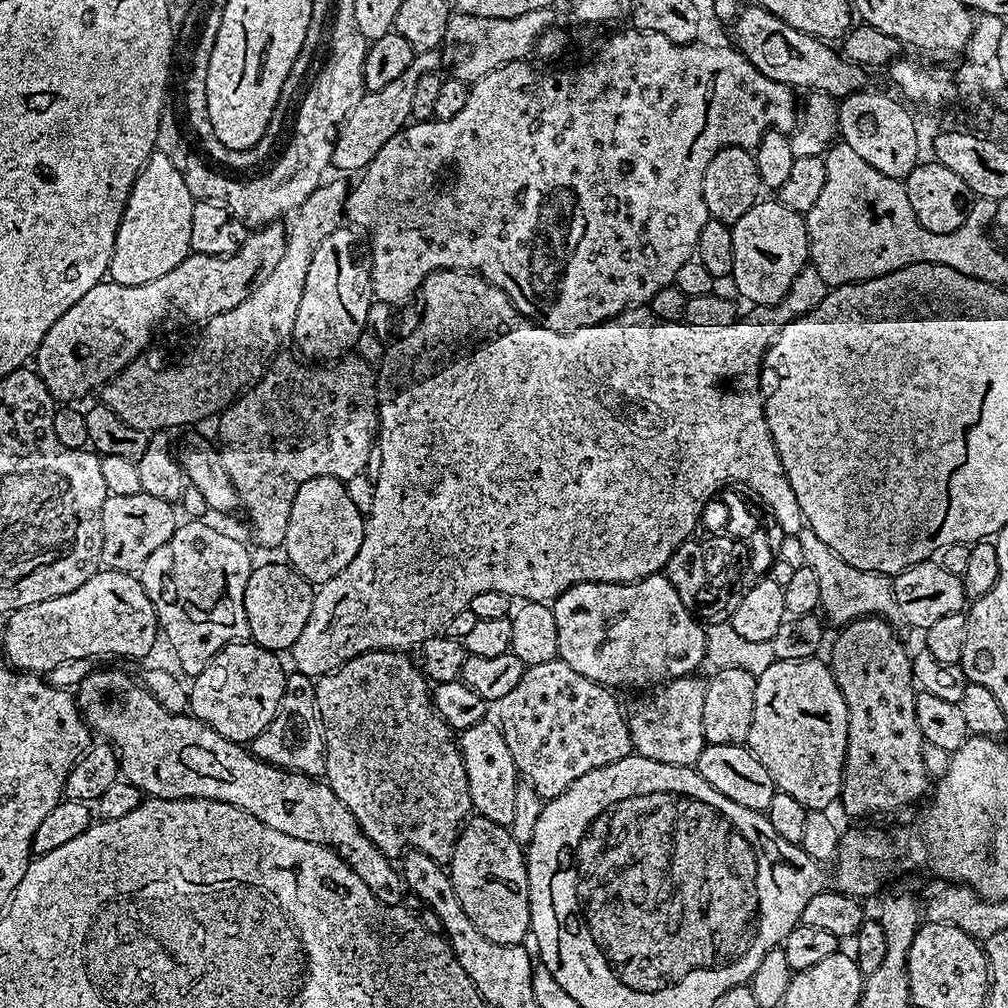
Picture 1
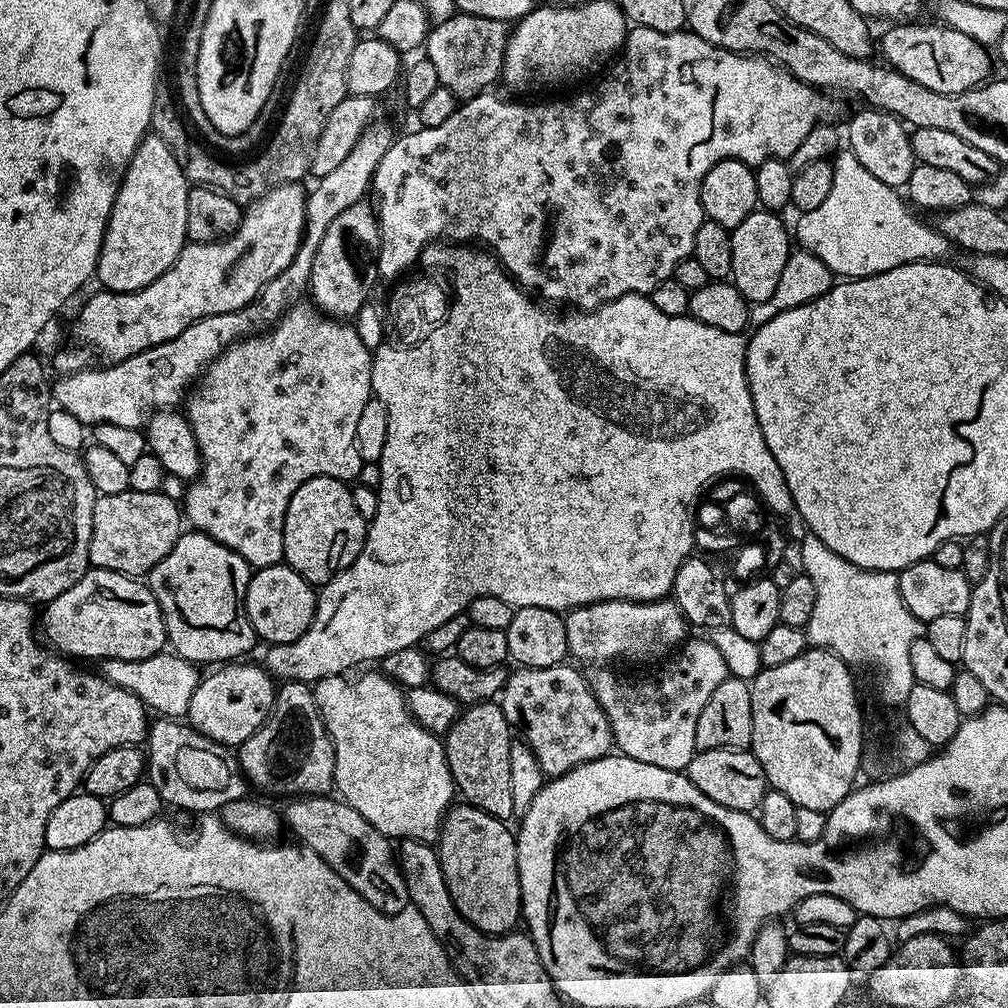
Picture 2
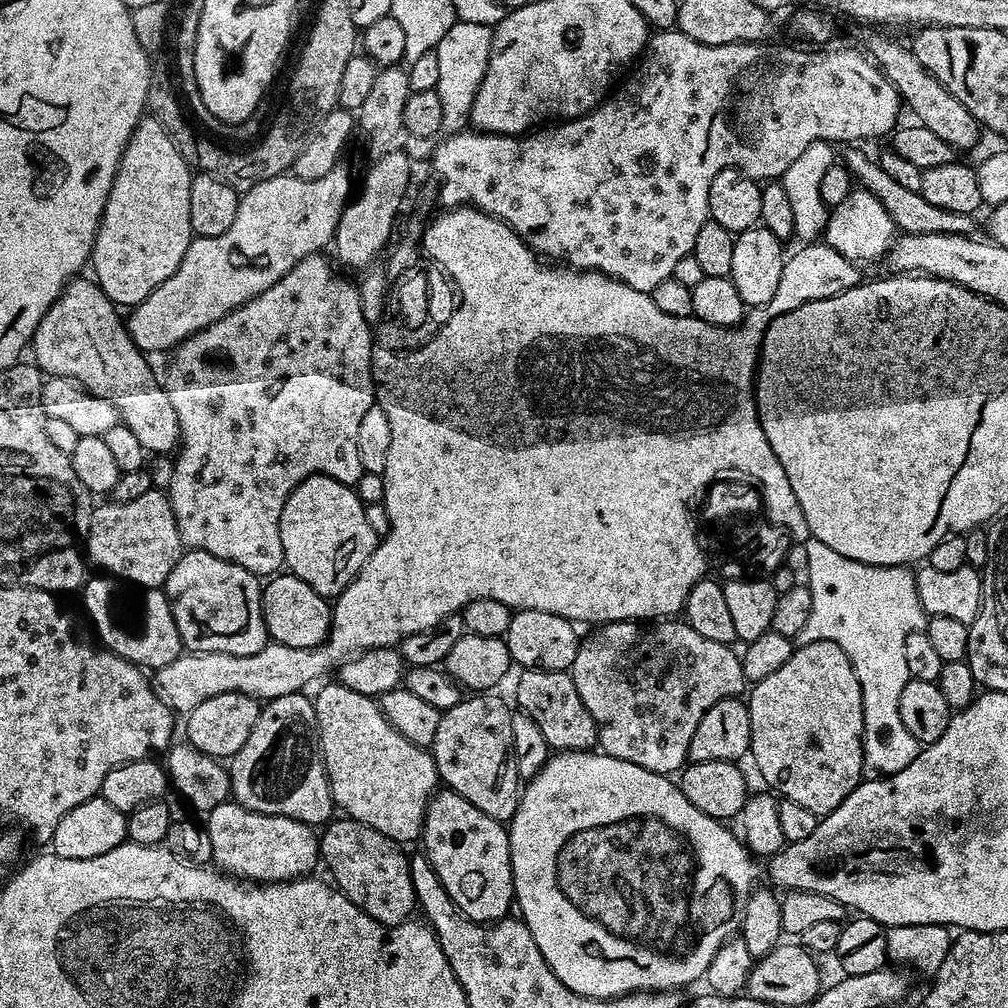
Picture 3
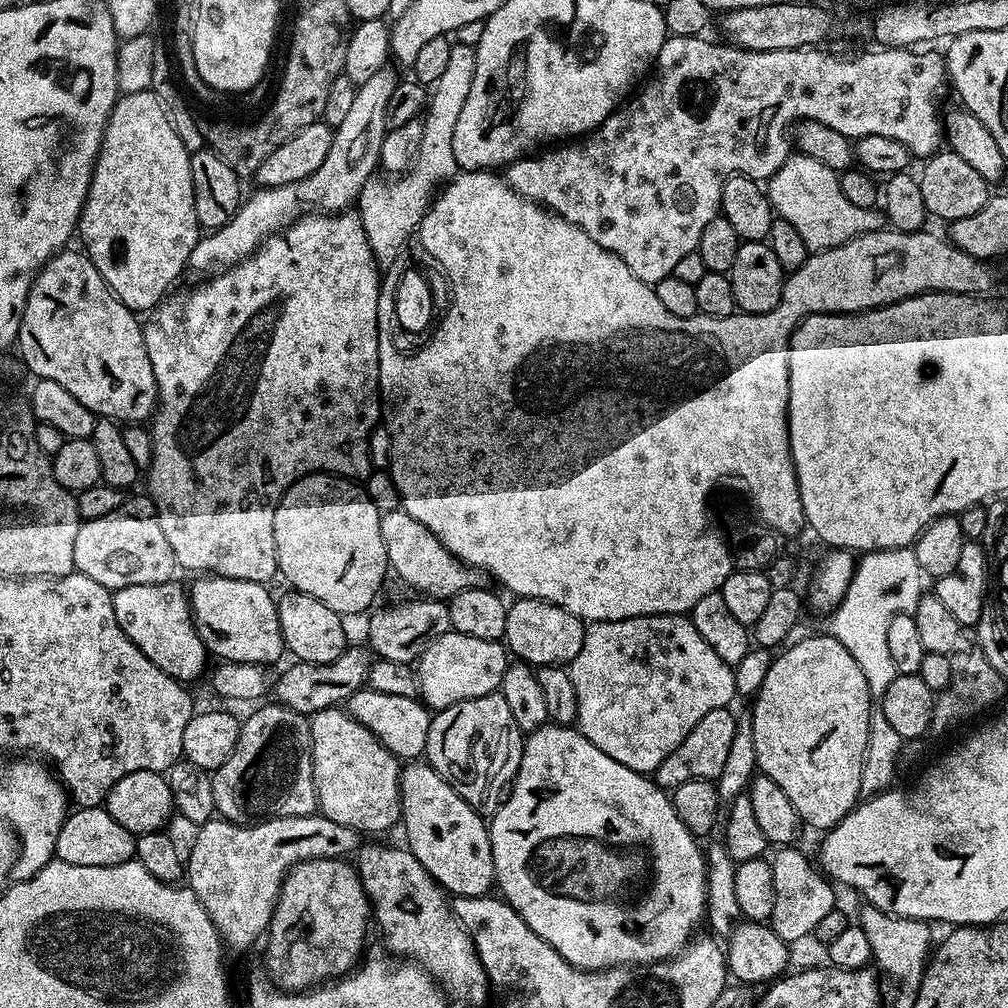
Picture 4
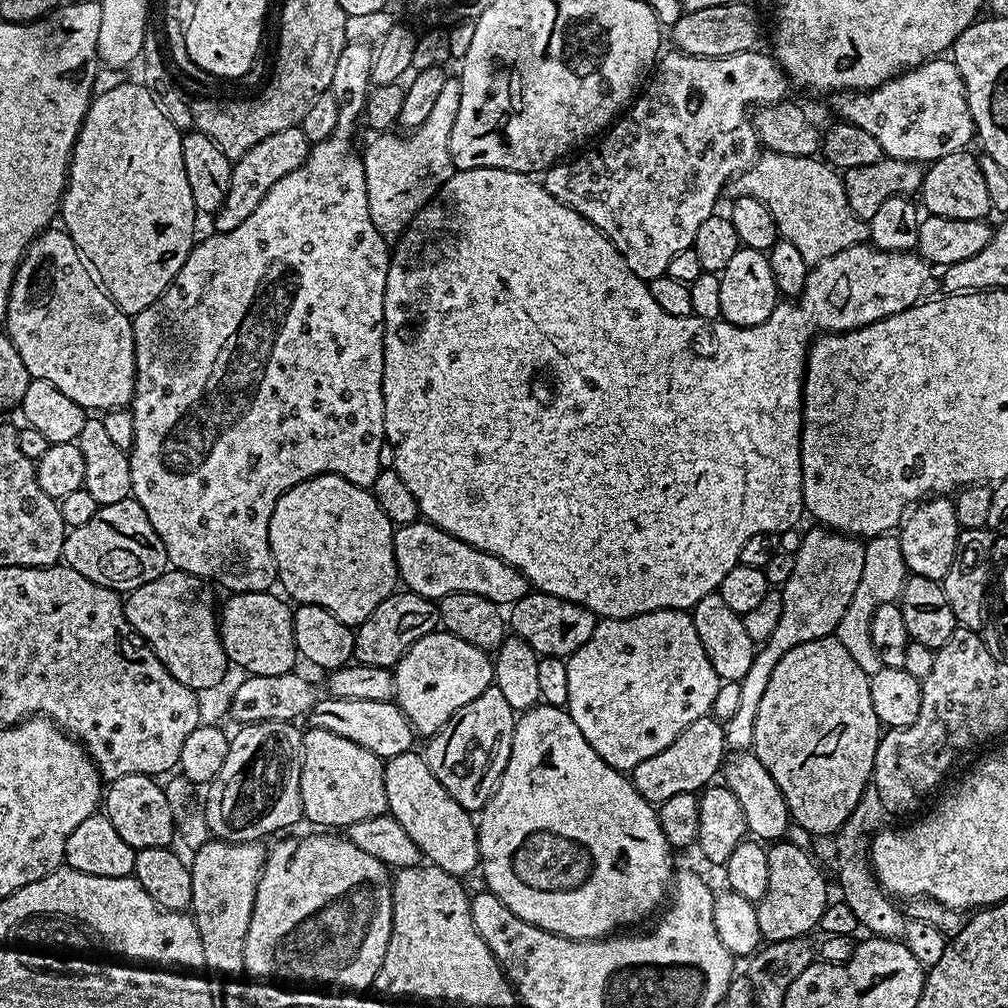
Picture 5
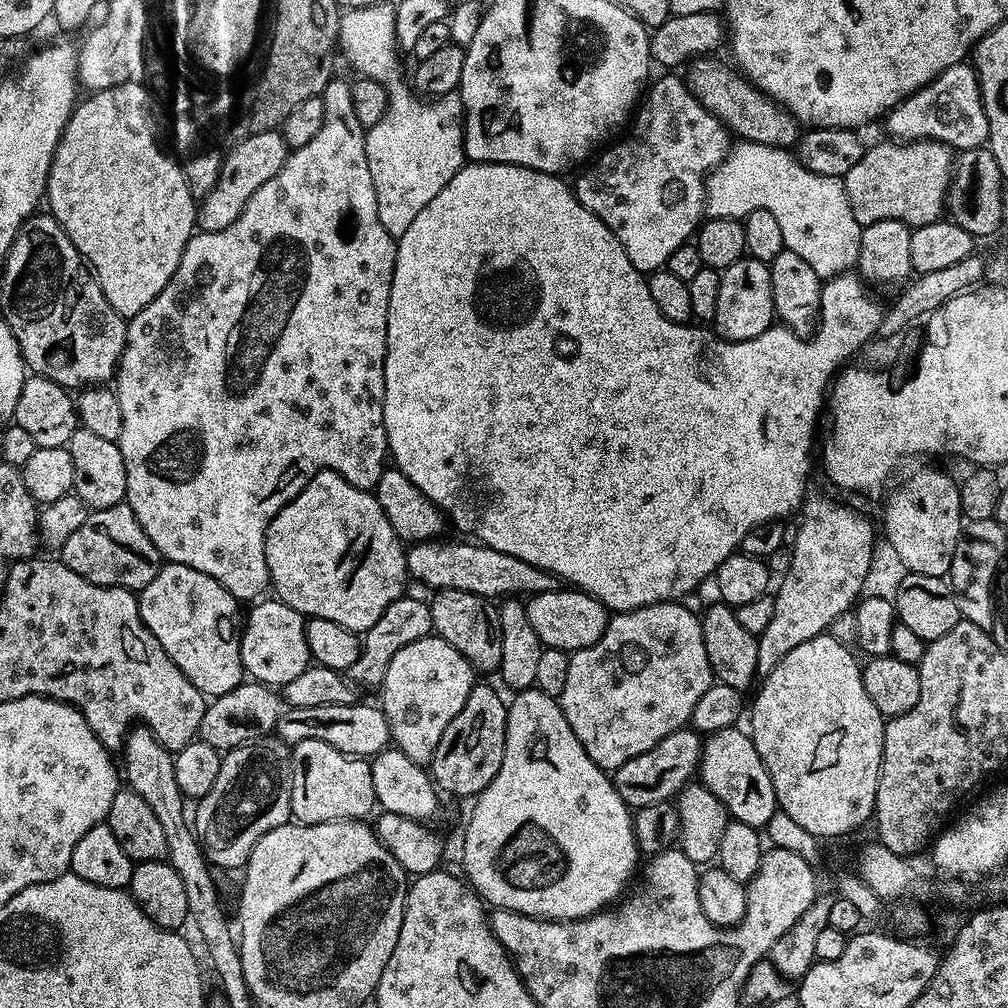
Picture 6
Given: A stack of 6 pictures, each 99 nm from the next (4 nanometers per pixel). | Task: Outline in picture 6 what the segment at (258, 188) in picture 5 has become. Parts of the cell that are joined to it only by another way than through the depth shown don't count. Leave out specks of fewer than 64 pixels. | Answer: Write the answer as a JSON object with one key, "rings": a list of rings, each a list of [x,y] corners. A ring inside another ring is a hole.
{"rings":[[[280,130],[254,134],[245,140],[235,141],[229,148],[232,149],[227,149],[214,190],[203,196],[196,209],[196,226],[201,232],[226,230],[226,226],[230,226],[230,222],[234,222],[242,214],[254,190],[270,182],[270,178],[274,178],[274,174],[282,170],[290,151],[284,140],[284,133]]]}

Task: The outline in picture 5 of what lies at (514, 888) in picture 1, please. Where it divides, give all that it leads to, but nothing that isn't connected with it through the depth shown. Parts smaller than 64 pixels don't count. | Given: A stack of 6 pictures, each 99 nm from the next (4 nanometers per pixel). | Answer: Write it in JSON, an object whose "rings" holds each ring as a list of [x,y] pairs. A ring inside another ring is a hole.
{"rings":[[[419,751],[403,752],[384,760],[386,802],[388,812],[406,830],[418,846],[421,857],[429,864],[436,864],[452,876],[464,878],[467,872],[475,873],[480,862],[480,842],[476,839],[477,821],[434,778],[430,766]]]}

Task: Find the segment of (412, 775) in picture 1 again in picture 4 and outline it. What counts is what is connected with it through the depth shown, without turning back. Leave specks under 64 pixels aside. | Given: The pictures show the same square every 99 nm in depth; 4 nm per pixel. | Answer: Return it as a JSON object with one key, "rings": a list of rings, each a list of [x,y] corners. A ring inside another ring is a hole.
{"rings":[[[343,707],[322,709],[310,716],[312,726],[312,769],[316,787],[316,803],[319,815],[338,822],[338,826],[350,826],[355,832],[384,832],[397,827],[400,820],[400,769],[401,761],[386,750],[382,742],[362,722],[354,719]]]}

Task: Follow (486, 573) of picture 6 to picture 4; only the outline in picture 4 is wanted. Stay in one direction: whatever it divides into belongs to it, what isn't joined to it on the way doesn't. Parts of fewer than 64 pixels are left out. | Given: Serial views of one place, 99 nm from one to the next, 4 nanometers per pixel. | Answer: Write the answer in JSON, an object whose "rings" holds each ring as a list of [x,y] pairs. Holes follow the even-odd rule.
{"rings":[[[401,507],[383,513],[380,518],[382,526],[382,546],[386,546],[386,558],[389,569],[404,584],[413,588],[413,593],[423,594],[433,600],[449,601],[467,588],[489,587],[490,580],[479,568],[471,568],[469,564],[463,564],[458,557],[450,554],[422,522],[410,518]]]}

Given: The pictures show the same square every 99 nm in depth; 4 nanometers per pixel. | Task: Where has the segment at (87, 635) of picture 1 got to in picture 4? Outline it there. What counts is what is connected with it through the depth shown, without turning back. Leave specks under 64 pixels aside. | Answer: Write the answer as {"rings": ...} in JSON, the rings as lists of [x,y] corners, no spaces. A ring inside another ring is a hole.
{"rings":[[[176,583],[139,584],[115,589],[112,605],[114,618],[118,618],[118,626],[122,626],[126,638],[130,638],[130,642],[134,642],[134,646],[154,662],[154,666],[176,680],[189,682],[203,674],[204,663],[210,660],[210,653],[196,632],[189,593]]]}

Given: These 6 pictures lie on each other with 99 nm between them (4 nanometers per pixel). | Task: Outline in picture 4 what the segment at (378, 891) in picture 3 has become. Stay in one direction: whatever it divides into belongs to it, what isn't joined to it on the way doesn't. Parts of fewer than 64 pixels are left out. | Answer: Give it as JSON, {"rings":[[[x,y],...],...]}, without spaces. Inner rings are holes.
{"rings":[[[367,844],[355,853],[354,867],[368,895],[375,927],[377,924],[388,939],[387,951],[425,968],[453,1001],[482,1003],[488,992],[490,996],[488,976],[471,936],[452,913],[444,889],[407,847],[383,848],[380,844]]]}

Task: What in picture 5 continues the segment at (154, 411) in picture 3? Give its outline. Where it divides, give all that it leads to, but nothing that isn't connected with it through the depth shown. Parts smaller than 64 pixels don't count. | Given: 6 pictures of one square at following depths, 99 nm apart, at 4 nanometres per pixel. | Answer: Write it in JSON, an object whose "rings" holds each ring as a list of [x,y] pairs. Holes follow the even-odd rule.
{"rings":[[[52,226],[41,232],[36,239],[32,240],[28,249],[24,251],[24,257],[20,259],[20,265],[10,290],[6,327],[8,327],[6,328],[6,334],[14,342],[14,346],[18,350],[18,354],[22,358],[31,379],[45,380],[54,386],[58,386],[58,390],[62,390],[62,394],[66,394],[66,398],[74,398],[74,402],[78,402],[78,406],[82,406],[86,410],[92,410],[92,408],[124,410],[131,405],[134,386],[136,385],[136,347],[134,346],[134,334],[132,333],[132,320],[129,313],[123,312],[113,302],[111,296],[104,291],[91,267],[86,263],[84,257],[80,255],[71,238],[68,237],[68,233],[59,227]]]}

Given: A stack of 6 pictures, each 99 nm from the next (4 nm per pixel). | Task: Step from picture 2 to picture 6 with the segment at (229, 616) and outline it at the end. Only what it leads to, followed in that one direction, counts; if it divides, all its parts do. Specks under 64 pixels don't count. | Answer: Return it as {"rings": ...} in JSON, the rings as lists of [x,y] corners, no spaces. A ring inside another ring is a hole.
{"rings":[[[278,598],[261,599],[247,609],[246,619],[242,624],[240,653],[245,673],[255,683],[267,686],[283,686],[294,682],[298,674],[310,667],[306,630],[306,617]]]}

